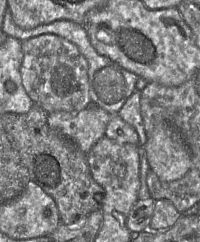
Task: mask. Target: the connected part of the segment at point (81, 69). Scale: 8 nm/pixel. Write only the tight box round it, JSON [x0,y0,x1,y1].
[21,34,92,113]

